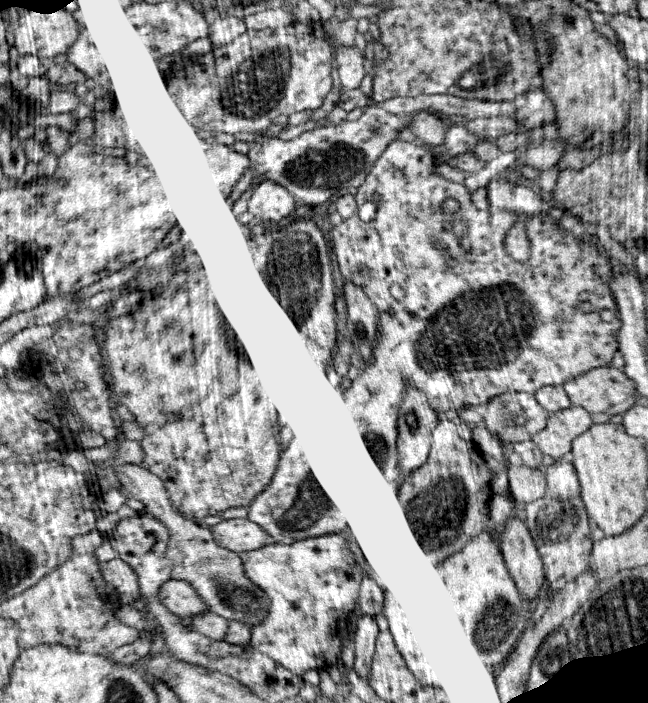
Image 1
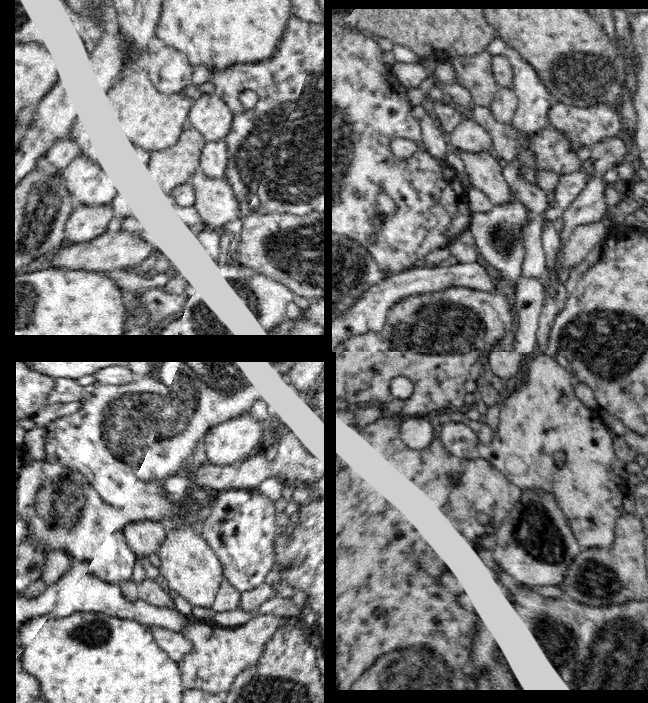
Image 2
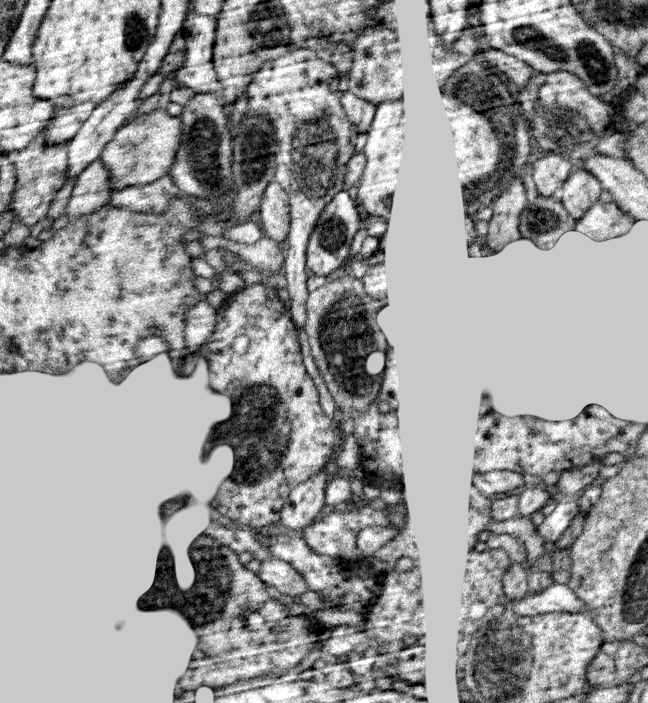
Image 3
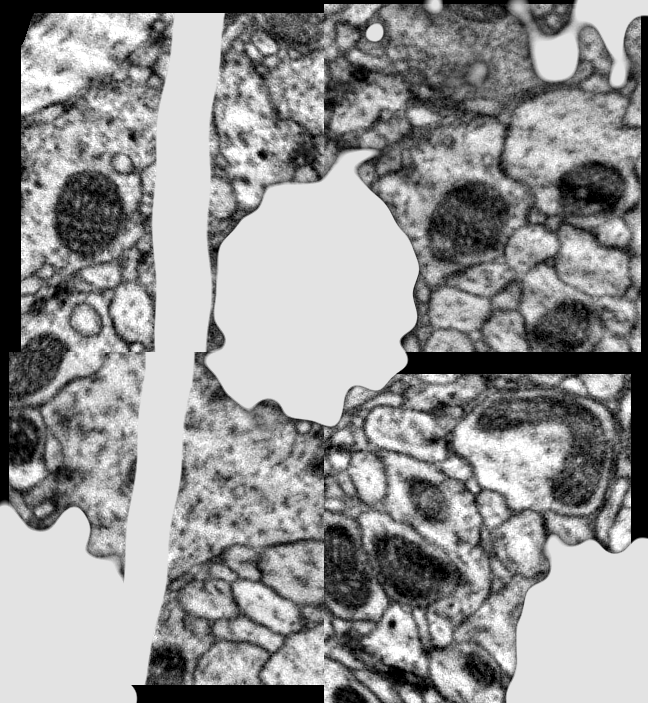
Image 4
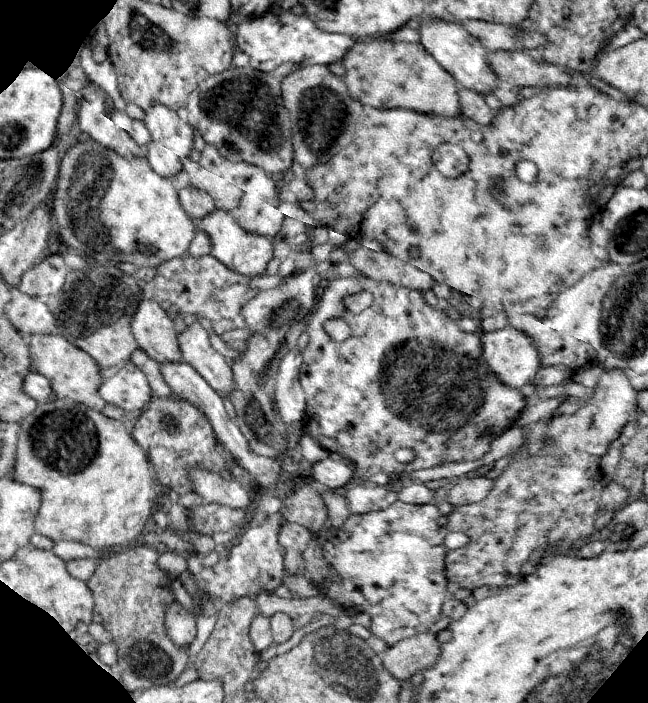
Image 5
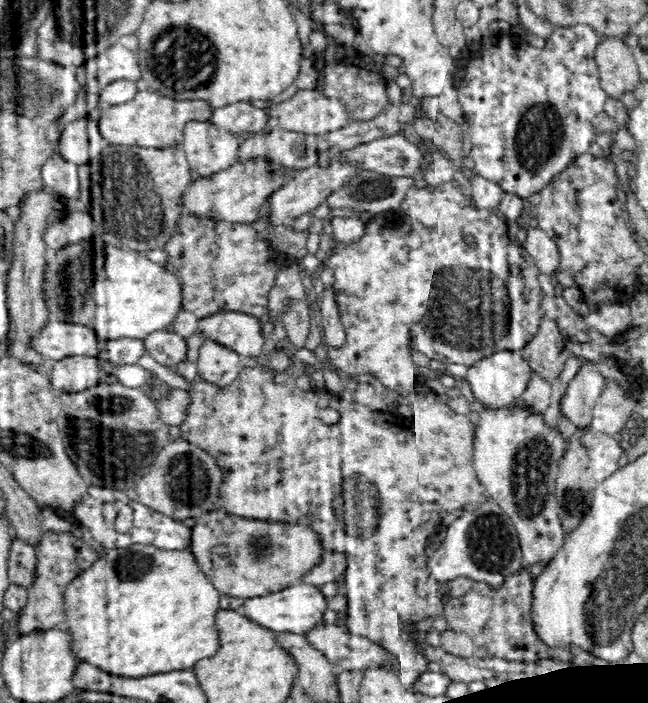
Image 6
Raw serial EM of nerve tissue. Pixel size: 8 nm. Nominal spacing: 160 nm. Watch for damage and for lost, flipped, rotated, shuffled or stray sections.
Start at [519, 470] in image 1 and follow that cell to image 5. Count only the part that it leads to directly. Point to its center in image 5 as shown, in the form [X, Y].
[49, 275]

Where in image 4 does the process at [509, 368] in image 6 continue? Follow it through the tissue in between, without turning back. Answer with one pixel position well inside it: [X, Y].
[130, 311]

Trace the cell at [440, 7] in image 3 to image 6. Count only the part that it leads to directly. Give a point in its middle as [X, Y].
[57, 340]

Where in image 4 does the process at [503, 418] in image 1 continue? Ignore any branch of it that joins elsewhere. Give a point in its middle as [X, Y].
[448, 308]

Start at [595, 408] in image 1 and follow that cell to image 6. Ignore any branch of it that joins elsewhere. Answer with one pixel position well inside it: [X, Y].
[211, 150]

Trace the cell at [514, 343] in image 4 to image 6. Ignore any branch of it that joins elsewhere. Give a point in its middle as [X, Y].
[238, 196]

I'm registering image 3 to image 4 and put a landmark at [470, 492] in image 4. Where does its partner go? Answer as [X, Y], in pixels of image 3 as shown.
[344, 154]

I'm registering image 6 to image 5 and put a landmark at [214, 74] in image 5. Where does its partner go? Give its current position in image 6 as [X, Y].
[67, 448]

